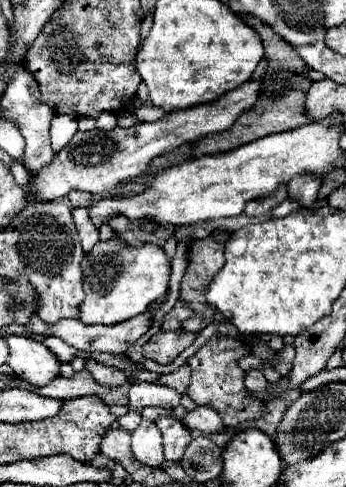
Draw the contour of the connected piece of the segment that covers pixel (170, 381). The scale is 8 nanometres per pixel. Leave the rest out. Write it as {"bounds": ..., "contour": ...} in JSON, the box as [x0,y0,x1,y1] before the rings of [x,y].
{"bounds":[155,363,191,393],"contour":[[[185,363],[177,371],[161,375],[155,383],[163,383],[167,387],[173,387],[177,393],[185,393],[187,385],[189,385],[189,373],[191,373],[191,367],[187,367],[187,363]]]}

